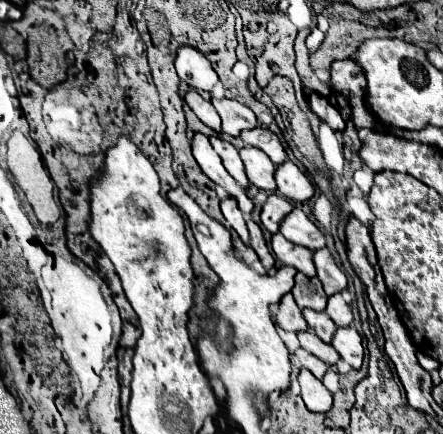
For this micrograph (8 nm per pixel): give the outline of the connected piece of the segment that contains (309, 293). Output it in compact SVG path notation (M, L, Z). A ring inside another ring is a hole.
M305 274L295 276L295 286L291 290L295 302L299 308L311 308L317 312L325 310L327 304L327 294L321 288L321 282L317 278L309 278Z

